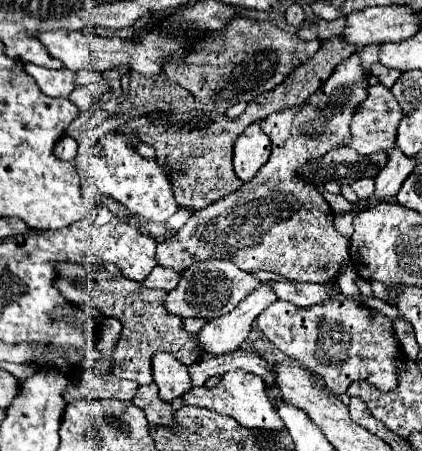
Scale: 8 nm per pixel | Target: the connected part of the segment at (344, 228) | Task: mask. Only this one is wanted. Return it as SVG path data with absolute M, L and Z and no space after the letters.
M346 213L346 215L336 215L334 219L334 227L338 229L340 235L344 237L350 237L352 235L352 219L354 219L354 213Z

